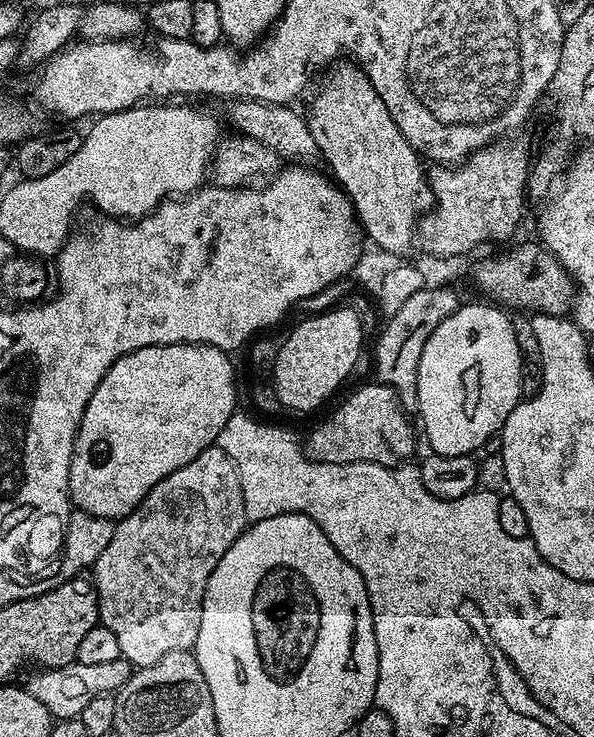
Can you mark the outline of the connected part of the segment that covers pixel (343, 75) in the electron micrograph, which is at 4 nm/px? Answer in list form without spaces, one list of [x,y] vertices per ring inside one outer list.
[[[355,63],[331,65],[324,85],[316,92],[312,105],[306,111],[306,119],[310,134],[314,134],[314,142],[318,146],[322,160],[328,163],[327,171],[331,179],[339,184],[342,191],[352,203],[352,210],[362,229],[384,252],[404,252],[418,232],[418,221],[422,215],[420,208],[420,180],[422,184],[421,157],[406,142],[402,130],[398,130],[398,122],[390,118],[390,110],[386,110],[386,102],[368,80],[367,74]]]

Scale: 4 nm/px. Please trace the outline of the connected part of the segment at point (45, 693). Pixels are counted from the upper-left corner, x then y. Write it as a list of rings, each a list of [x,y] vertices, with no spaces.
[[[118,659],[114,662],[106,662],[98,666],[86,666],[75,662],[62,666],[61,668],[40,668],[32,677],[26,681],[26,687],[46,710],[57,721],[74,720],[86,710],[86,705],[93,698],[110,696],[126,686],[126,682],[132,677],[134,665],[126,659]]]

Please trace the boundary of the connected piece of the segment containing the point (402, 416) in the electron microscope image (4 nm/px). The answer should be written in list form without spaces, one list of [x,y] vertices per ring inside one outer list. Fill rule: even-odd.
[[[379,382],[356,388],[306,440],[307,459],[323,464],[353,464],[370,462],[387,468],[403,465],[416,452],[418,432],[408,421],[405,405],[401,404],[396,389]]]

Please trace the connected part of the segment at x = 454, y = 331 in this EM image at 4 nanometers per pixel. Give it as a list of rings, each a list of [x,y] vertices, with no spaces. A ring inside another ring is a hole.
[[[488,302],[480,303],[484,304],[461,303],[460,308],[454,310],[454,314],[450,314],[450,318],[442,318],[442,322],[438,322],[438,326],[434,326],[430,338],[426,338],[426,346],[422,346],[422,358],[418,358],[418,382],[416,383],[416,403],[414,408],[415,411],[420,411],[421,425],[419,424],[419,427],[422,429],[423,439],[424,436],[428,439],[428,444],[432,447],[429,449],[438,456],[470,456],[479,453],[487,440],[495,437],[503,428],[506,418],[510,418],[514,406],[520,403],[522,399],[520,376],[524,373],[524,366],[522,363],[522,350],[518,346],[518,338],[514,334],[512,316],[503,307],[493,306]]]

